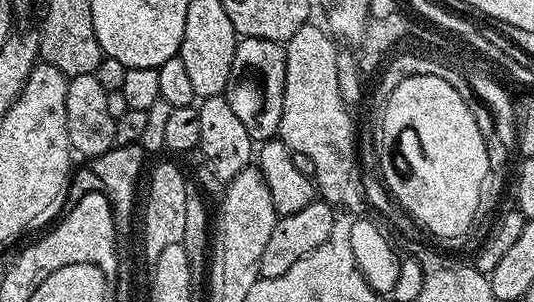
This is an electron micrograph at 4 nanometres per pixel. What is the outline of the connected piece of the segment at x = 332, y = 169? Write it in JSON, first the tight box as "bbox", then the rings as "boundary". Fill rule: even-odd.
{"bbox":[278,23,357,206],"boundary":[[[314,23],[301,26],[285,43],[285,91],[281,107],[281,123],[278,140],[285,142],[292,153],[305,155],[313,162],[314,182],[317,193],[328,205],[338,206],[338,201],[347,197],[347,188],[351,185],[351,172],[357,169],[357,125],[351,122],[349,106],[341,99],[337,87],[337,59],[340,50],[335,49],[336,42],[326,28],[318,29]]]}

